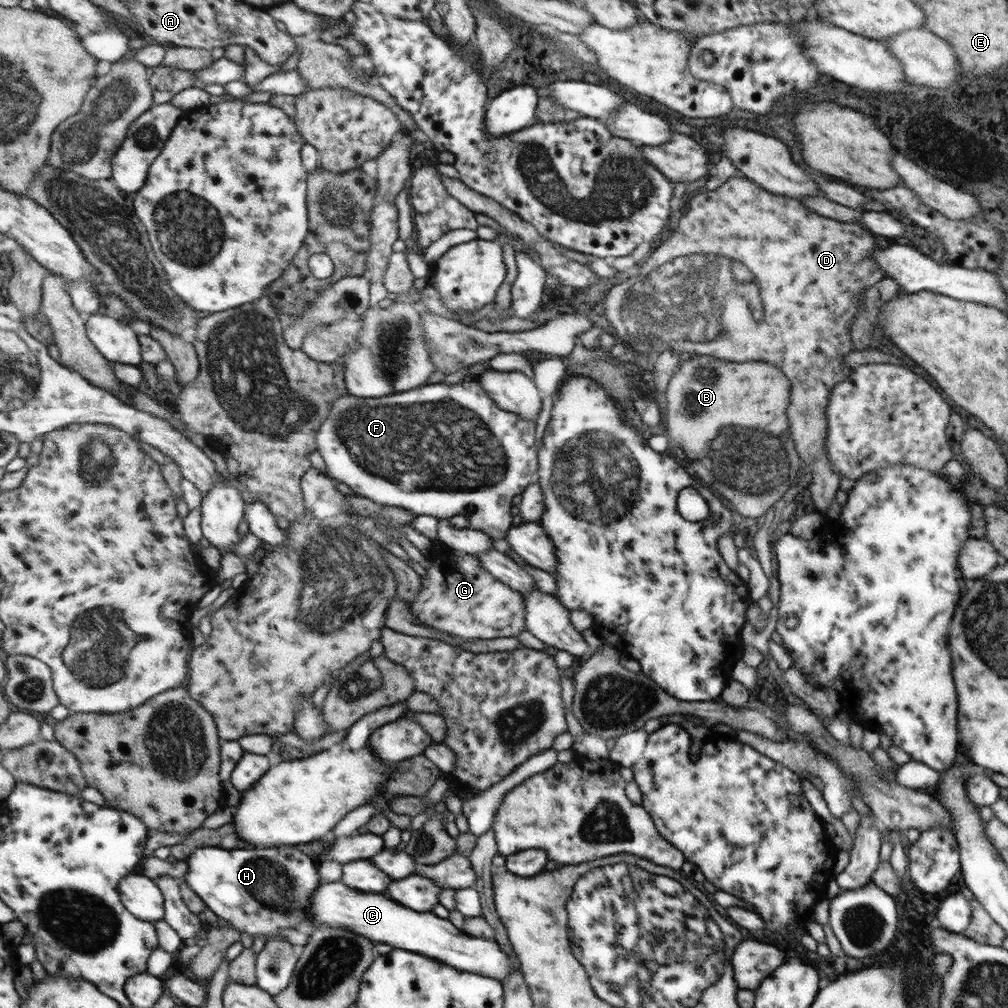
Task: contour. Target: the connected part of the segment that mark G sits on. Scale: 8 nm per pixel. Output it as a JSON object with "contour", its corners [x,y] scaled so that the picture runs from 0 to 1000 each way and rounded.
{"contour":[[[431,537],[423,552],[427,562],[418,575],[417,589],[406,601],[407,608],[419,619],[456,633],[506,633],[522,624],[523,608],[515,586],[488,571],[472,551],[451,547],[440,540],[441,545],[437,545],[433,540],[438,539]]]}

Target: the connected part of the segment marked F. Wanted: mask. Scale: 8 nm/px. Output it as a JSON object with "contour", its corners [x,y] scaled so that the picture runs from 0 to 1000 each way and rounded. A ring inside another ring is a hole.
{"contour":[[[462,375],[453,381],[424,380],[413,386],[377,395],[339,392],[330,399],[325,417],[321,419],[315,429],[315,447],[324,460],[324,471],[333,476],[334,480],[339,478],[339,480],[345,481],[353,492],[365,494],[372,500],[381,503],[399,504],[408,510],[413,510],[413,512],[430,512],[434,515],[460,512],[464,514],[464,524],[478,527],[492,536],[502,533],[502,528],[498,528],[498,526],[504,526],[504,524],[508,526],[508,510],[506,510],[508,496],[506,494],[510,494],[514,490],[518,491],[524,480],[528,478],[528,470],[534,467],[532,450],[535,448],[532,446],[532,433],[530,431],[532,431],[532,417],[522,417],[508,408],[500,407],[488,397],[473,375]],[[397,429],[405,429],[405,435],[395,433]]]}

